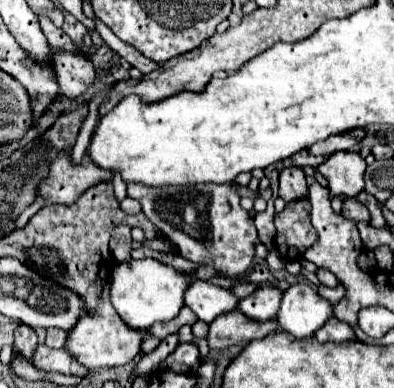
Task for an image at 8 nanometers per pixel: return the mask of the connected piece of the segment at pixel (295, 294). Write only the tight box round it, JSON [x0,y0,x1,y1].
[276,283,334,337]

